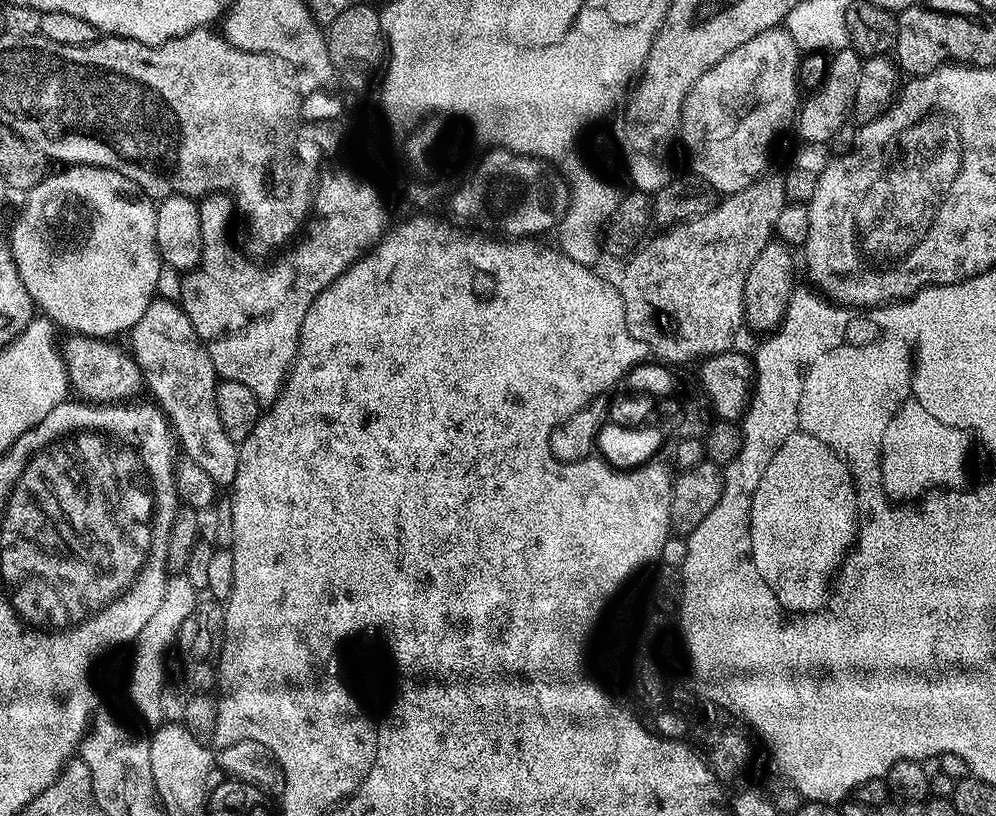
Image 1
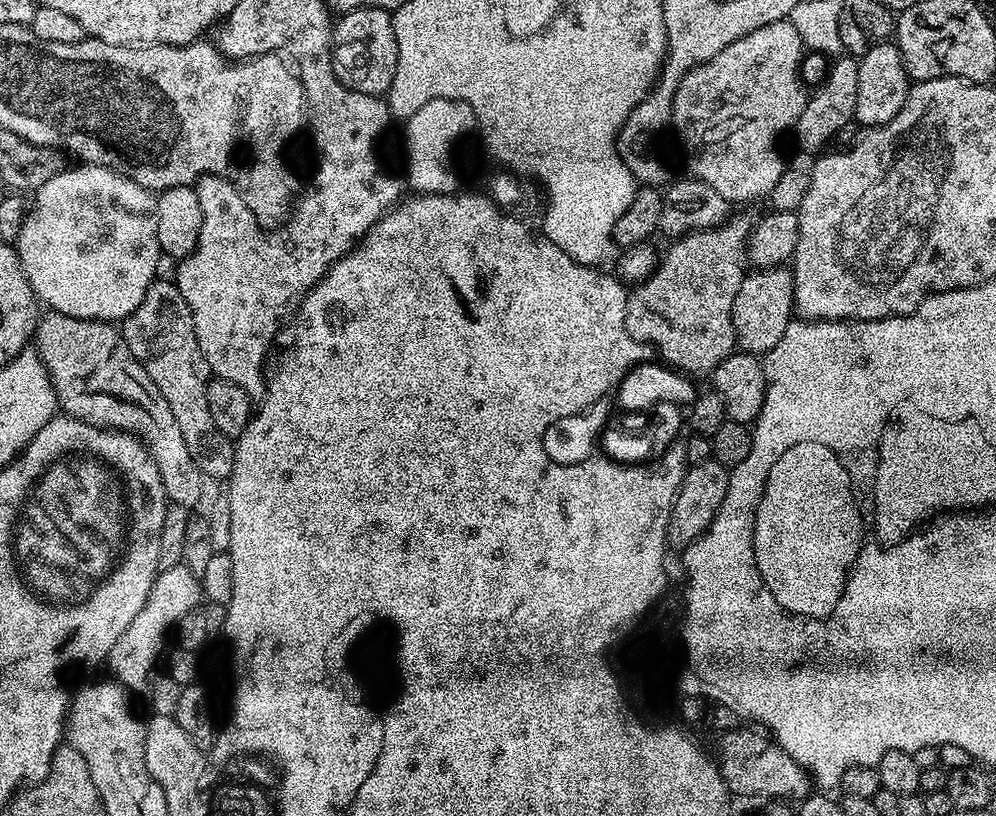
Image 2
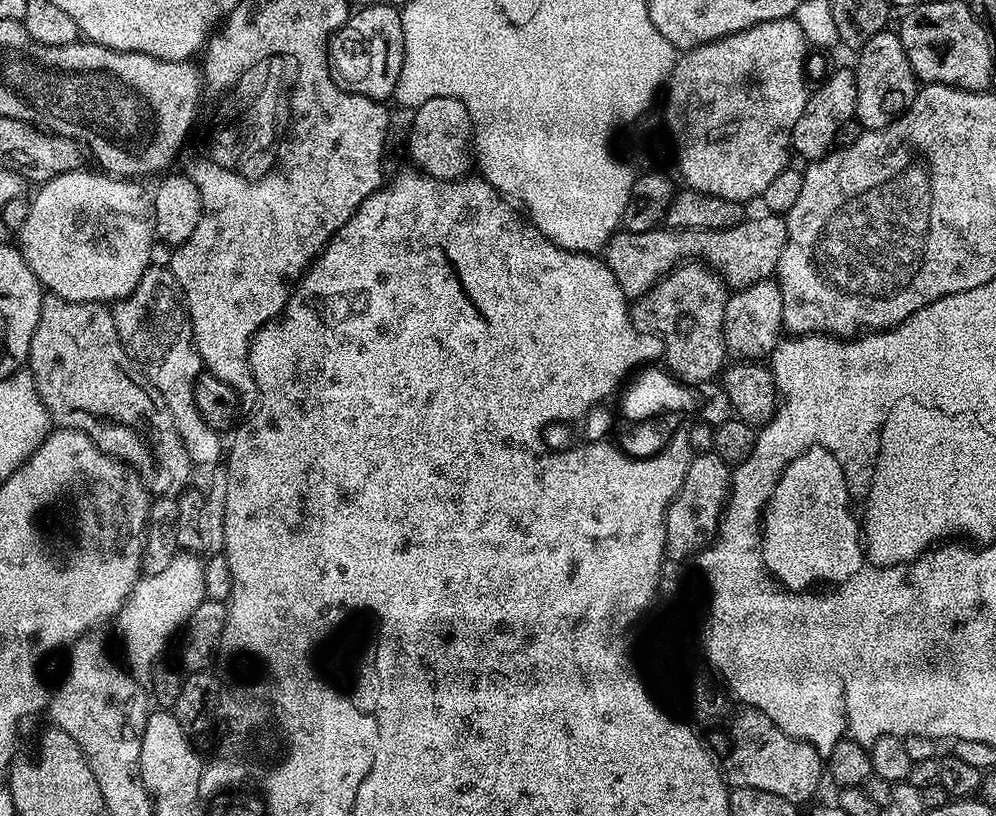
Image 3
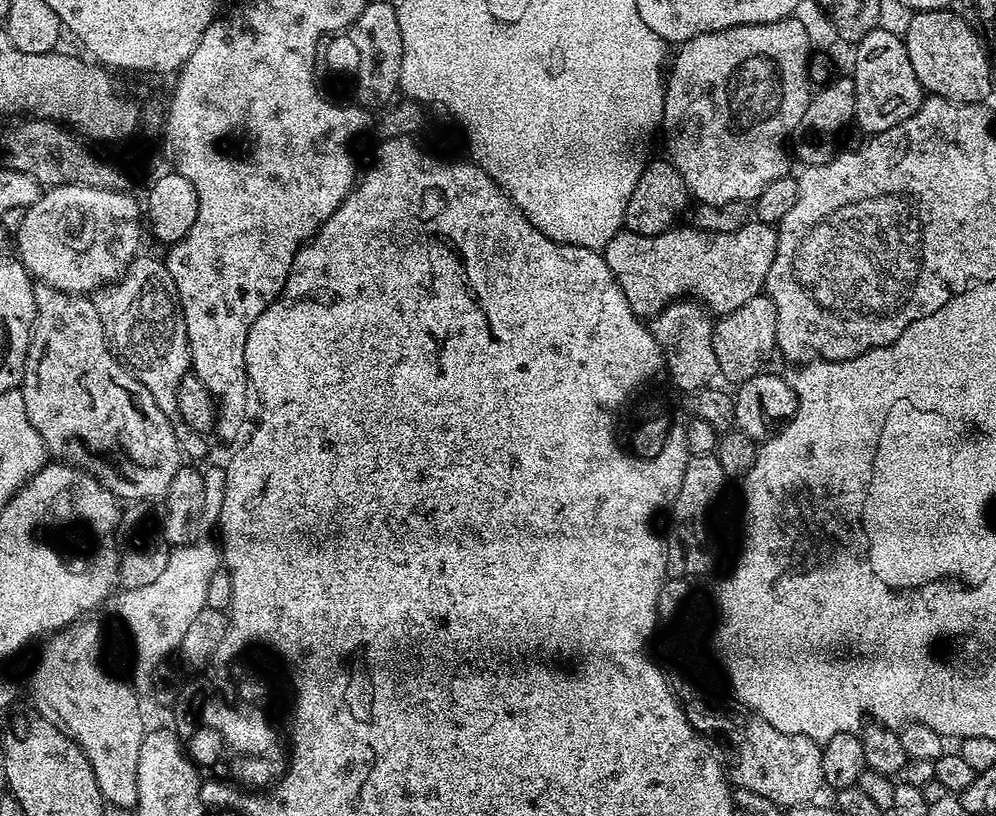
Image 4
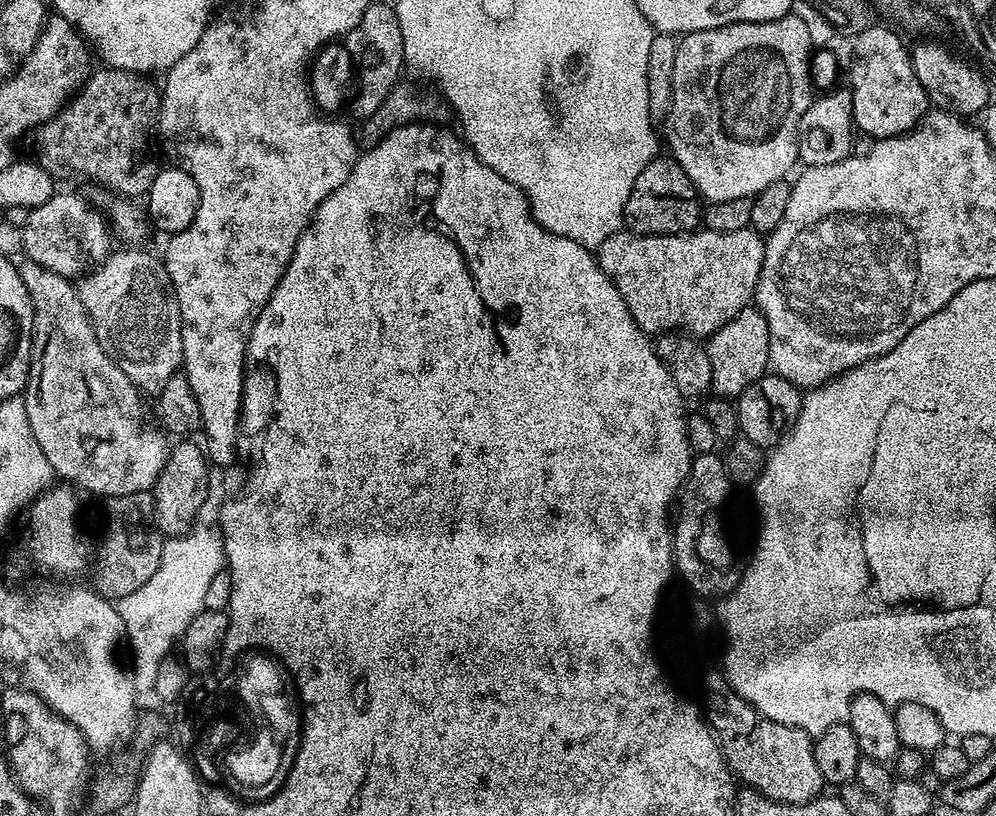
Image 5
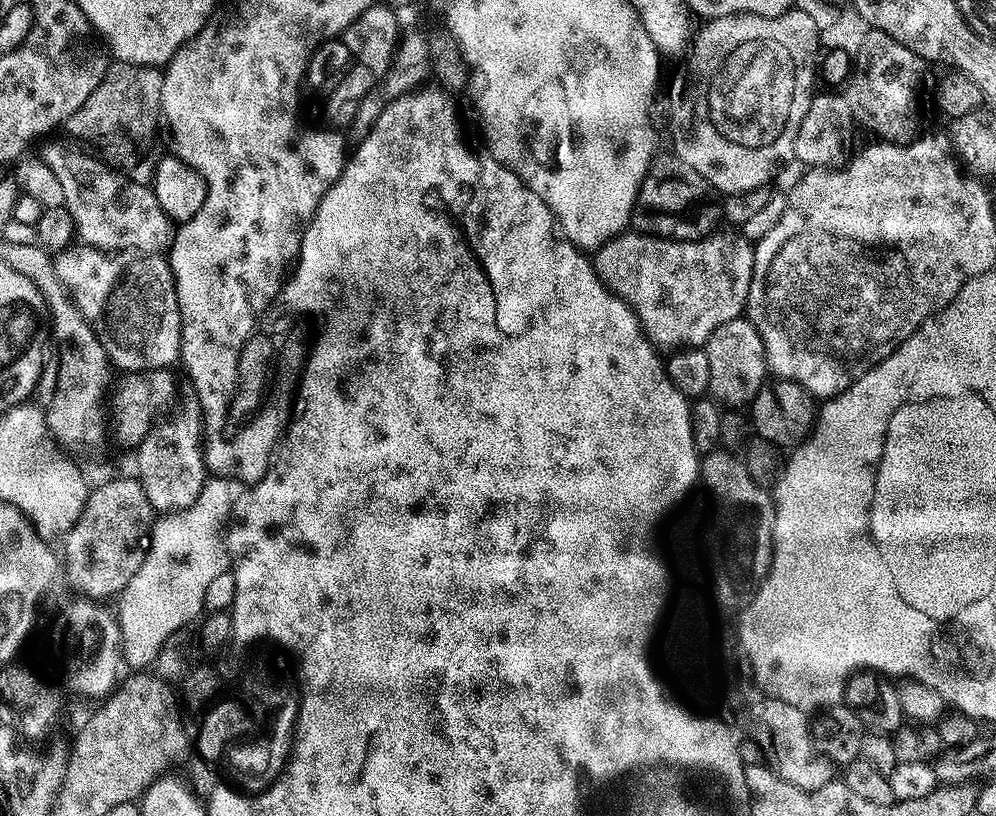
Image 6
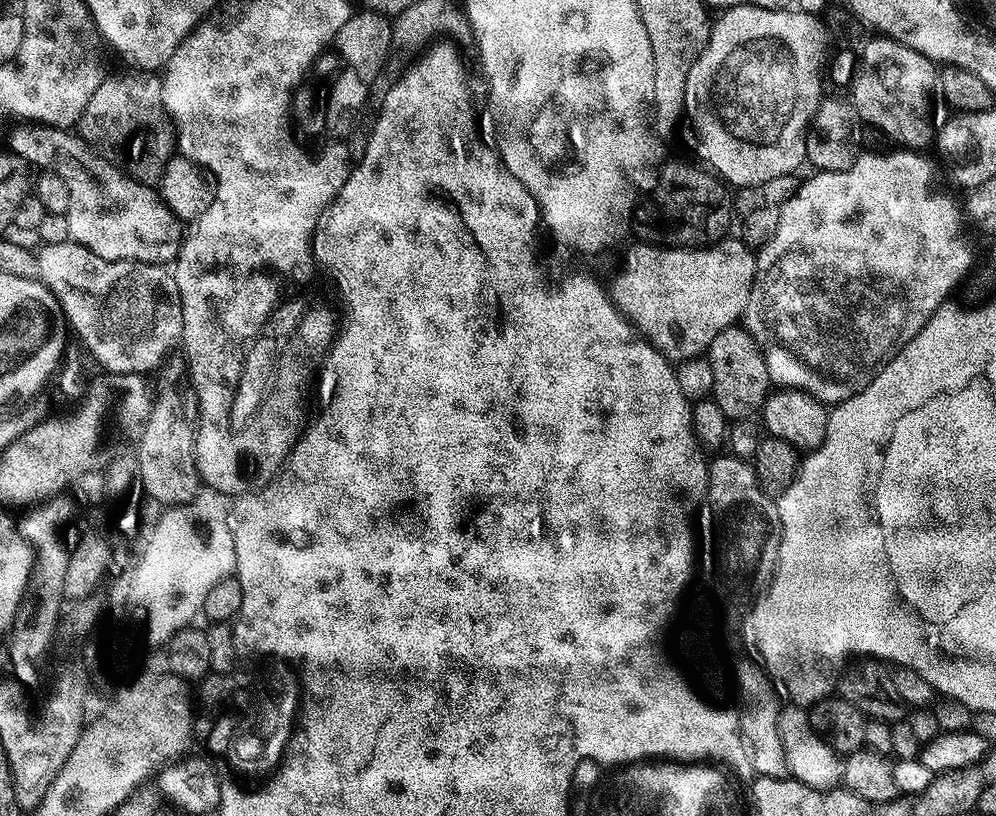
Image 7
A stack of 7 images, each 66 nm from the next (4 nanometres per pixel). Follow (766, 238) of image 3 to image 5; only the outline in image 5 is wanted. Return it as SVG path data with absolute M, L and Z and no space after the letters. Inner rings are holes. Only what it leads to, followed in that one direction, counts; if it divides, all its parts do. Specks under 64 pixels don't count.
M750 226L729 232L704 228L663 236L643 236L621 230L610 234L606 242L599 244L594 249L594 255L601 270L614 282L618 294L622 294L641 332L667 334L673 330L683 330L697 338L707 338L743 308L749 307L755 297L756 283L762 270L765 243L765 237Z

